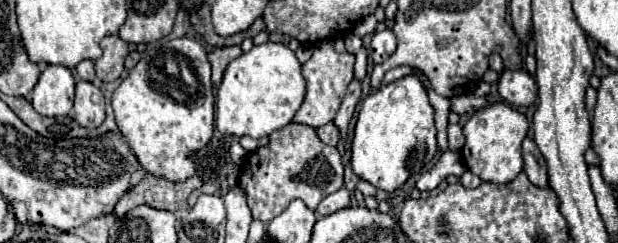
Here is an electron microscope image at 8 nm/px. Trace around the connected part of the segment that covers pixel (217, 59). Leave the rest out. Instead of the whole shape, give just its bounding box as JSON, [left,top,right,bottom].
[208,46,242,88]

